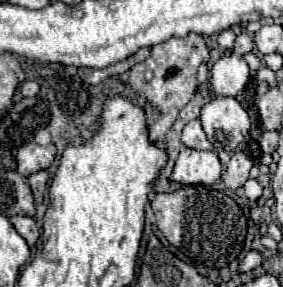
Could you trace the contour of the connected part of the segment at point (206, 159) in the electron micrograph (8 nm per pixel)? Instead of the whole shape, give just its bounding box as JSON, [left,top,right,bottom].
[171,148,221,184]

